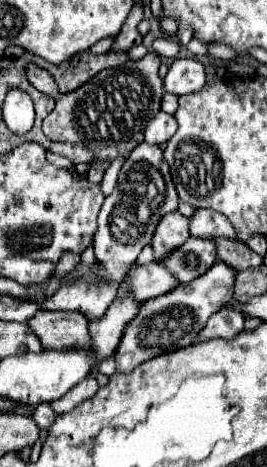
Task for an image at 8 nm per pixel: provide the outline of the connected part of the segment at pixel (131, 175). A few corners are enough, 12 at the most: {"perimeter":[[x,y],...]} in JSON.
{"perimeter":[[140,143],[98,215],[94,281],[44,310],[100,319],[178,209],[162,149]]}

